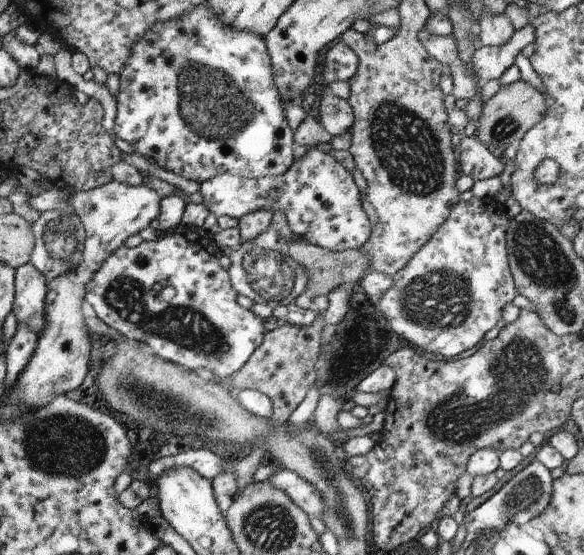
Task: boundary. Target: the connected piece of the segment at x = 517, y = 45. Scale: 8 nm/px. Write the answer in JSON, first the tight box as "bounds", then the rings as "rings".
{"bounds":[471,27,535,84],"rings":[[[526,27],[514,31],[509,43],[503,47],[481,46],[471,57],[471,72],[482,84],[493,79],[499,80],[503,73],[515,64],[515,58],[535,40],[535,27]]]}

